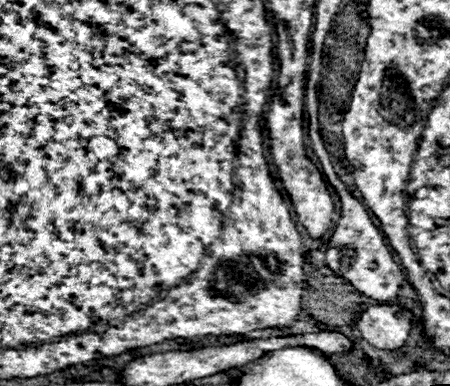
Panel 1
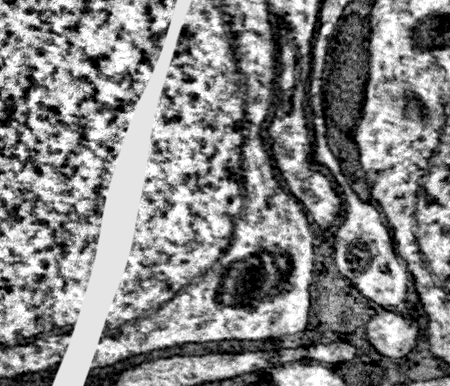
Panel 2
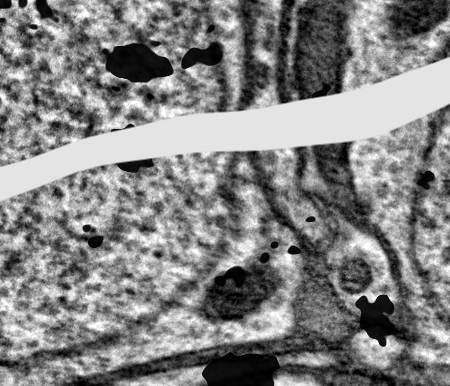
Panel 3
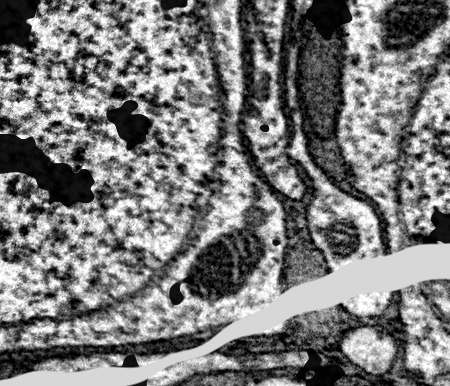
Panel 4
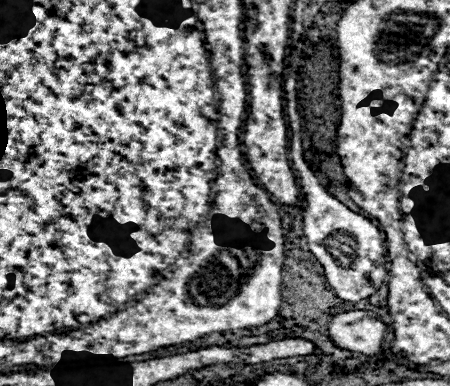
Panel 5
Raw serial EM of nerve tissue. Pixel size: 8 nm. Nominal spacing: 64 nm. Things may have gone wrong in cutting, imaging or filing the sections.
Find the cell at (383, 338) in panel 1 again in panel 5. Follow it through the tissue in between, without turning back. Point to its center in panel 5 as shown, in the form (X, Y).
(358, 331)

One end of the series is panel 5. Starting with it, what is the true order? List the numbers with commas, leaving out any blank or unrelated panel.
5, 4, 3, 2, 1

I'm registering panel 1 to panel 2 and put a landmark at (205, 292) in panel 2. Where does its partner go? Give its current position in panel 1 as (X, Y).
(190, 288)

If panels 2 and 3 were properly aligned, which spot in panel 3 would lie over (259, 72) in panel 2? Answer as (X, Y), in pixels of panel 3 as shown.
(236, 45)

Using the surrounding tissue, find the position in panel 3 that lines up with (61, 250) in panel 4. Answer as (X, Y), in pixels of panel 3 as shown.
(69, 280)

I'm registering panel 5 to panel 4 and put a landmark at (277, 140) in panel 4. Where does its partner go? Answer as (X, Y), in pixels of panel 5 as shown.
(278, 145)

